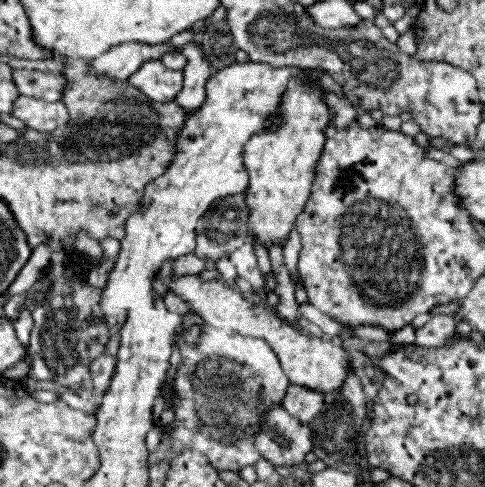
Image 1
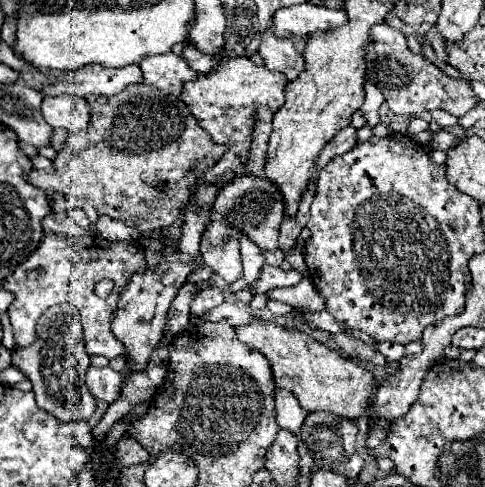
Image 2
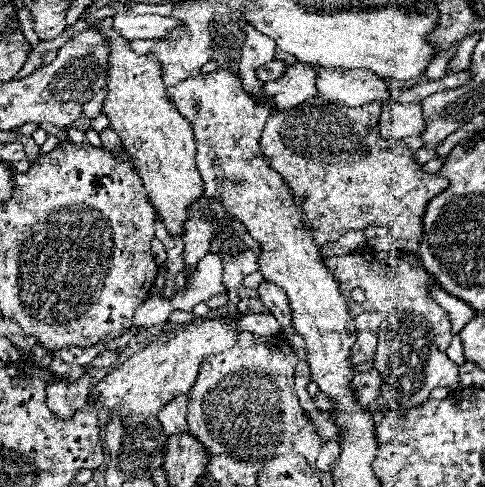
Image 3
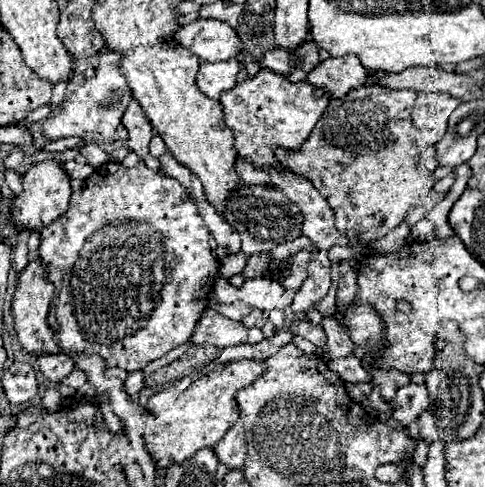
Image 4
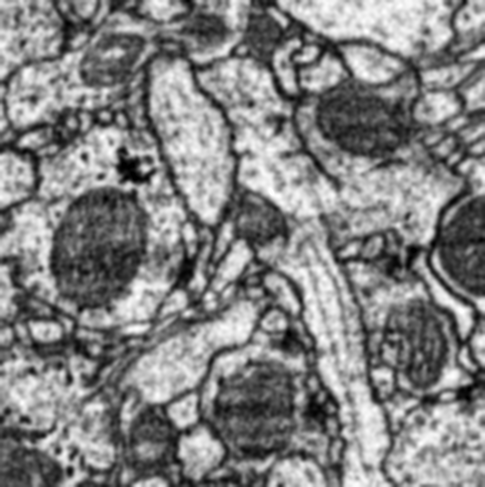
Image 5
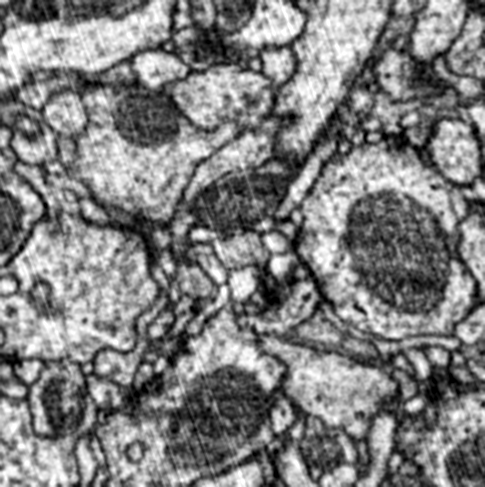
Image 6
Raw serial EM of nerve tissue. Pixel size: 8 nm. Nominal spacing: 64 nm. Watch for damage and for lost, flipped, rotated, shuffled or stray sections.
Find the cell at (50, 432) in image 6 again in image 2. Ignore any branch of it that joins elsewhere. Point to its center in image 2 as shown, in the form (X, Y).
(56, 363)

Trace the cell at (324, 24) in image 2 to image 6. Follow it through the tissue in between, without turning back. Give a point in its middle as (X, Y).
(276, 22)

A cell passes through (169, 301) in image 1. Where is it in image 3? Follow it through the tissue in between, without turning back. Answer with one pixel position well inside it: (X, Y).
(262, 324)

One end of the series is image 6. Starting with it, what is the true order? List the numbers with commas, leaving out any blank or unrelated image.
6, 4, 2, 3, 5, 1

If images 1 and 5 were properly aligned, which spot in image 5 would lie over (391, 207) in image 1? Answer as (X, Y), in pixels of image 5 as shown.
(90, 202)

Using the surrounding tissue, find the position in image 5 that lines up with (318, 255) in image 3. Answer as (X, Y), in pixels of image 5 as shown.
(328, 254)

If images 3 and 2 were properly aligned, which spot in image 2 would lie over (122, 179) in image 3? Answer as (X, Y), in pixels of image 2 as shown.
(341, 170)

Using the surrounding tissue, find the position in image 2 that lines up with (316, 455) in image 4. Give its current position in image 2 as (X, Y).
(204, 430)

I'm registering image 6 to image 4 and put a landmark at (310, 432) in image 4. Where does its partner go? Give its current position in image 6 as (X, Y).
(205, 407)

